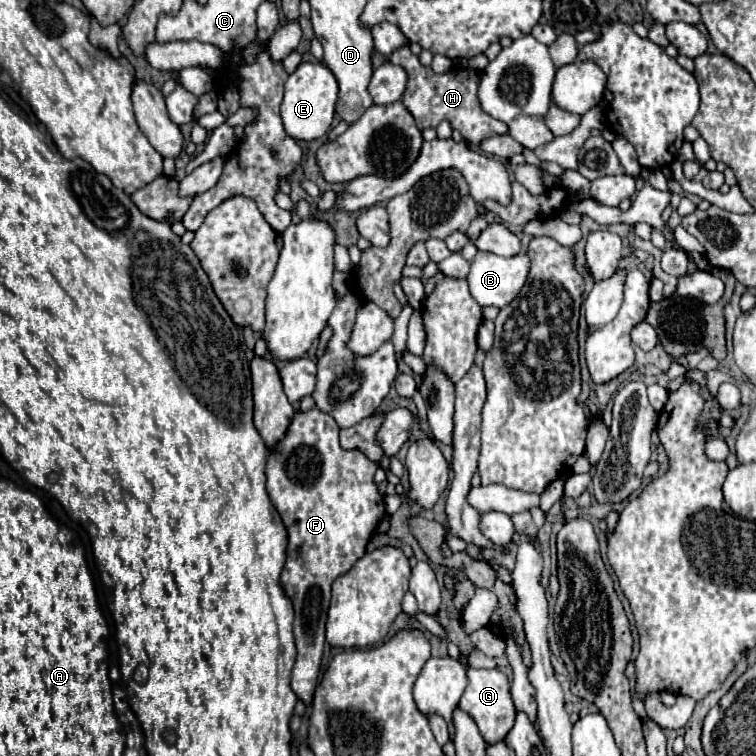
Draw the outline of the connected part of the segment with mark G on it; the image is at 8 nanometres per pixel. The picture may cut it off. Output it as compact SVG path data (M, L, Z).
M465 665L465 669L467 669L469 683L459 701L459 709L465 711L469 717L473 717L473 721L477 723L477 727L487 743L503 741L515 723L515 709L513 709L513 701L511 701L511 693L509 693L511 685L509 685L507 675L501 673L499 669L473 669L469 665Z

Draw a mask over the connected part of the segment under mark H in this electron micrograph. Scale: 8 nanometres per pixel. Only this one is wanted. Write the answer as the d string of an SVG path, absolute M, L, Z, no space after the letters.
M401 47L391 57L387 57L387 61L393 65L401 65L407 71L407 89L405 89L401 101L415 117L417 127L421 131L427 127L437 129L437 125L441 121L449 121L451 127L457 129L473 149L479 149L483 139L507 133L507 129L505 129L505 125L501 125L501 121L489 117L487 113L481 113L481 107L477 105L477 81L479 81L477 71L451 69L449 73L437 75L437 73L433 73L431 67L421 65L419 59L409 51L409 47Z

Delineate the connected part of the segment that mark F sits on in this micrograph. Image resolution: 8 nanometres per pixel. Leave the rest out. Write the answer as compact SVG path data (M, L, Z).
M313 407L309 413L295 413L287 435L275 445L275 449L269 453L267 459L267 493L271 497L273 507L281 515L285 527L287 527L287 561L281 571L281 587L285 595L291 599L295 609L295 623L293 623L293 635L295 635L295 647L297 647L297 659L291 673L291 689L305 705L311 705L323 647L325 647L325 621L327 621L327 609L331 599L331 583L345 575L353 563L363 557L365 547L375 533L377 523L385 515L385 503L383 495L379 495L377 485L373 481L377 465L369 461L361 451L345 451L339 447L339 427L327 413L321 413L317 407Z

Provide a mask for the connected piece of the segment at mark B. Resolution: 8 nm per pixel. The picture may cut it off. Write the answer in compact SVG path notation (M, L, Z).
M477 251L475 259L471 261L469 275L467 275L469 293L481 307L499 307L499 309L503 309L517 297L517 293L525 285L527 273L529 273L529 257L525 253L515 255L515 257L497 257L495 253Z

